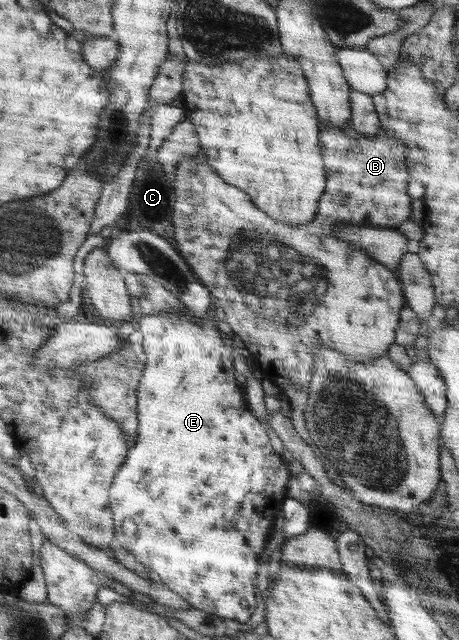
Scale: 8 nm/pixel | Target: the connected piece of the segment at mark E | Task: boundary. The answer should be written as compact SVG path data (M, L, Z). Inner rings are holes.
M171 311L158 315L142 315L135 328L142 336L146 363L136 392L138 432L134 439L135 445L128 451L123 466L119 468L112 482L113 486L109 487L109 508L113 513L114 538L137 559L137 562L145 565L153 577L169 590L175 591L175 594L186 600L193 608L239 623L253 622L256 620L254 613L257 609L255 594L259 566L257 556L263 552L263 546L271 539L274 522L288 497L287 463L283 456L271 450L265 428L249 409L242 395L242 381L233 368L231 349L228 349L221 339L216 323L206 323L203 319L195 320L189 315Z

